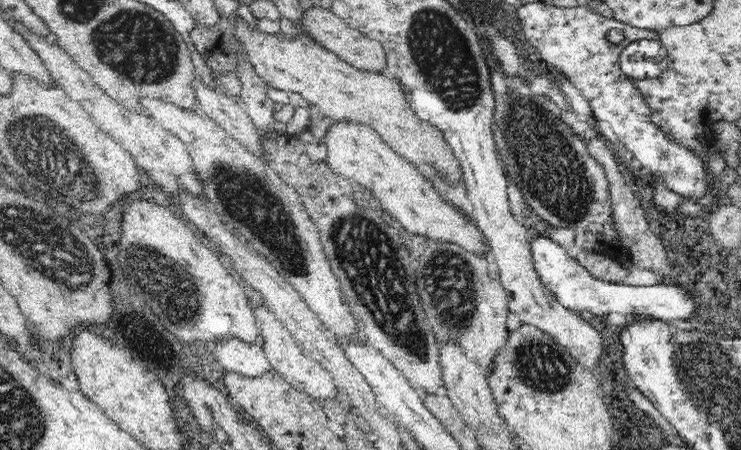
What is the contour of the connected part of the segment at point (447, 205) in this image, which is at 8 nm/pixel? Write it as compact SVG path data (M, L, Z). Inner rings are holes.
M332 122L326 146L328 147L326 162L330 168L342 174L354 186L368 188L379 200L386 214L392 216L396 222L400 222L400 226L408 234L432 242L454 244L472 254L493 261L488 237L482 233L472 215L466 214L462 206L444 197L427 174L394 151L372 127Z

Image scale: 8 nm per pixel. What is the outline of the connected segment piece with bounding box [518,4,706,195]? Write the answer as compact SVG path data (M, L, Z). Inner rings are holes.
M524 4L518 8L518 14L530 50L550 64L553 71L560 72L572 87L589 100L597 110L598 117L606 120L604 124L612 128L633 158L640 160L642 166L649 168L652 174L662 175L668 187L678 193L706 194L702 163L687 150L668 141L651 124L645 102L620 66L620 56L627 46L636 40L660 40L661 33L618 22L603 16L601 12L592 12L586 6L562 9L545 4ZM611 28L622 29L625 34L618 46L606 40L606 32Z

